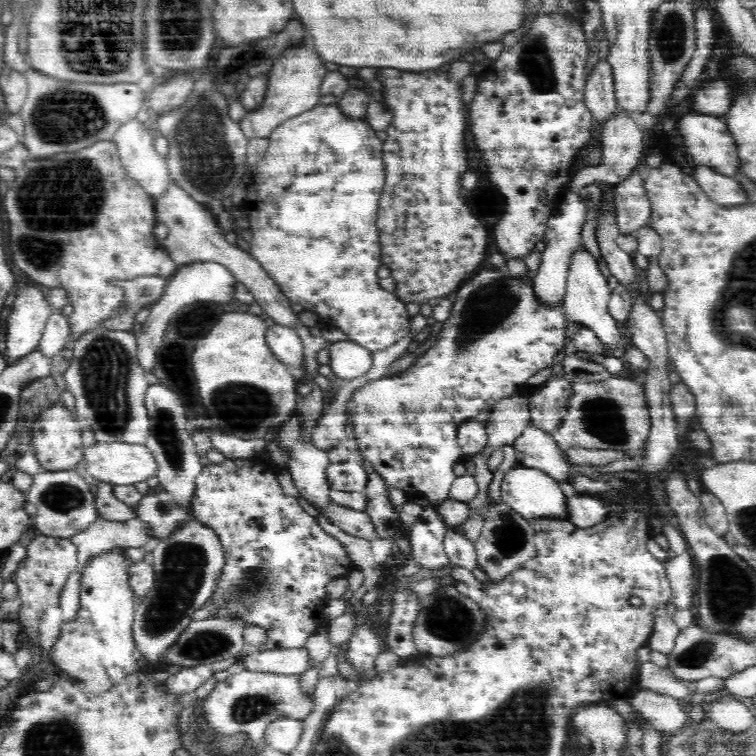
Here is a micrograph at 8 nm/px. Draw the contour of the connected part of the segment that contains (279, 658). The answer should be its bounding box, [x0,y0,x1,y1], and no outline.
[240,646,314,674]

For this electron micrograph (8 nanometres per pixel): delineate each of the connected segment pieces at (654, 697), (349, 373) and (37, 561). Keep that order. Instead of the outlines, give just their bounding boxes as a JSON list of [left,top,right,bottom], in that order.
[[630,690,689,736],[329,341,372,380],[15,534,80,640]]

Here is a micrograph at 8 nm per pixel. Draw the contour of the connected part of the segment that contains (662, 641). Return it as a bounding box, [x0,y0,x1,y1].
[649,605,681,659]

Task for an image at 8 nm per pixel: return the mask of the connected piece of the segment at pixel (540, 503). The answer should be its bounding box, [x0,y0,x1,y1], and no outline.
[500,468,567,521]

